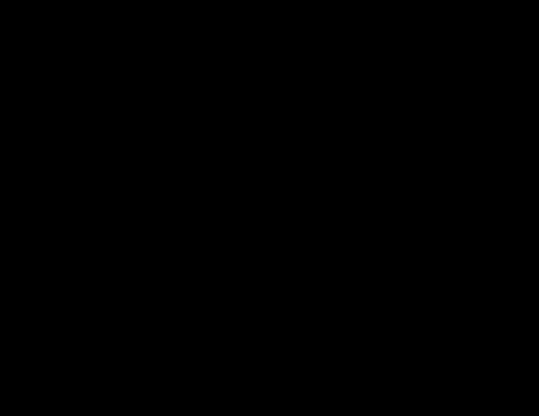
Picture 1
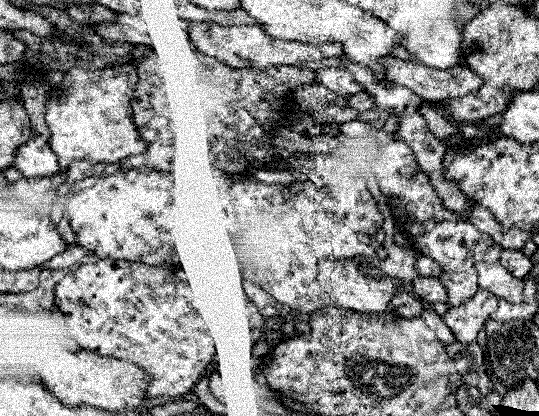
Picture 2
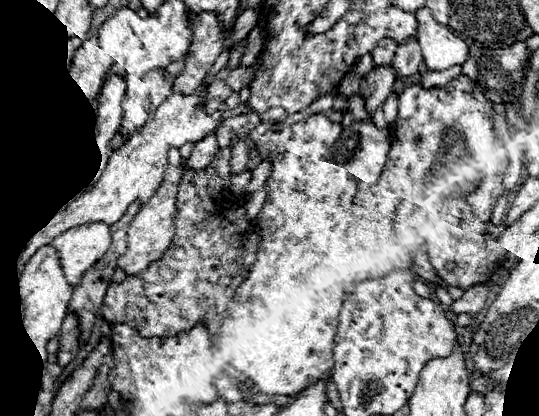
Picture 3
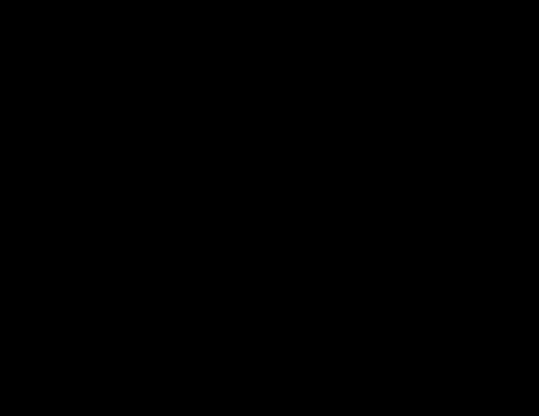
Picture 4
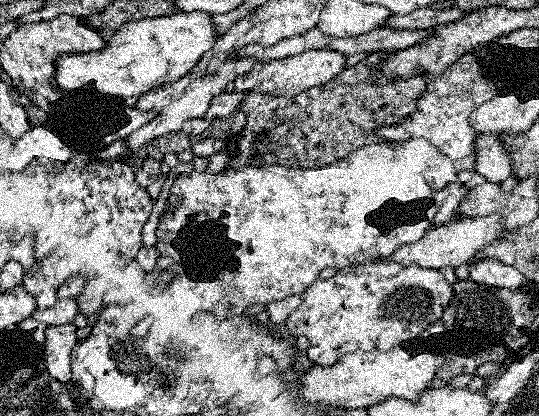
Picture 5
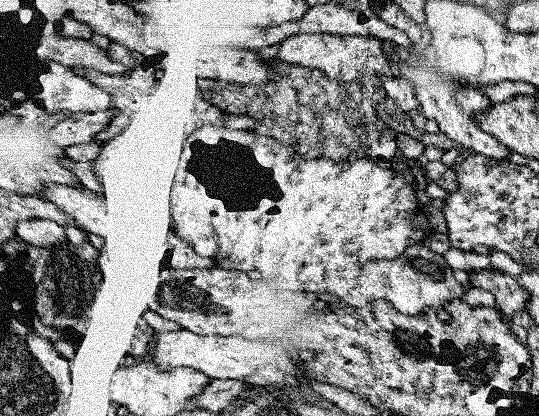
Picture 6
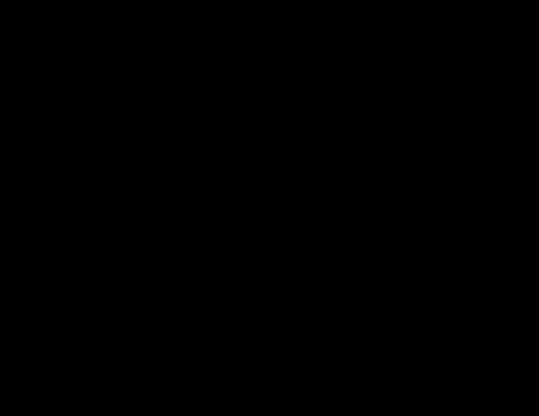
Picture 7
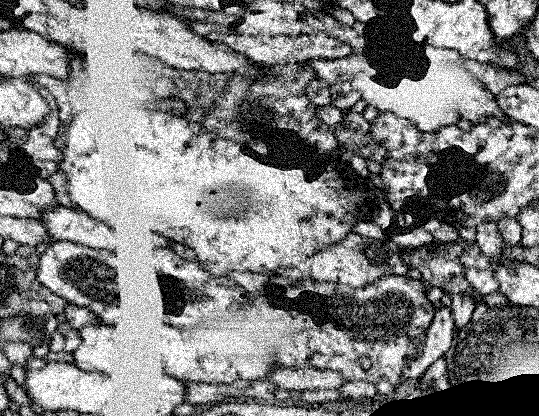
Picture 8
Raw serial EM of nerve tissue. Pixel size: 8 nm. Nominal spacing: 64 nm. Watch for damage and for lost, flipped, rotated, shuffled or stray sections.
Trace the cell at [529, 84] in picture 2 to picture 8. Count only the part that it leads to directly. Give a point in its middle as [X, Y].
[510, 9]

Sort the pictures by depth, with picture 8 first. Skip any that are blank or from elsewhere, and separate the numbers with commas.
8, 6, 5, 3, 2

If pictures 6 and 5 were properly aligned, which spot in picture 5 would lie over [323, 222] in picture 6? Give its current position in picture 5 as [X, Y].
[250, 231]

